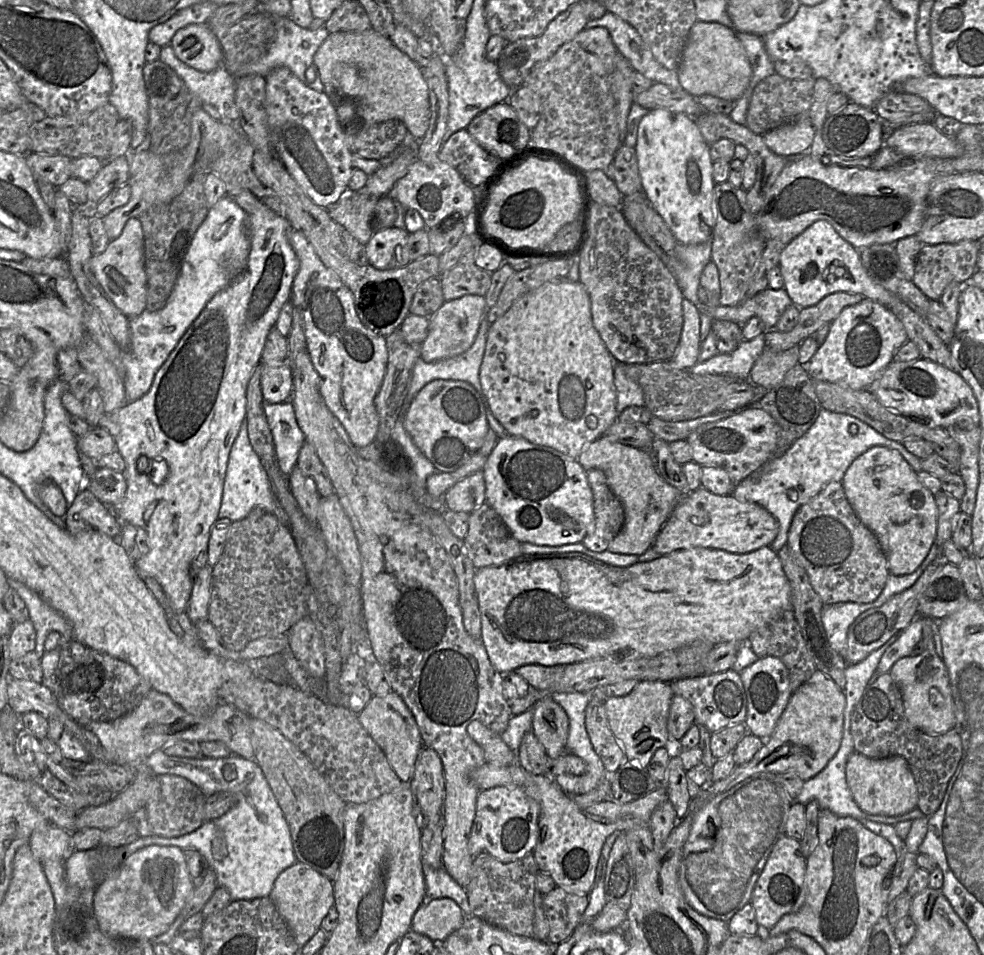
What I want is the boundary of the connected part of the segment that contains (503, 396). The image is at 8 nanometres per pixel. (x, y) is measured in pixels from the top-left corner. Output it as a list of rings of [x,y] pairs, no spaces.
[[[551,281],[519,297],[503,316],[490,325],[480,366],[479,379],[483,395],[488,400],[490,410],[504,427],[507,435],[522,437],[533,444],[555,449],[571,458],[577,459],[582,450],[588,444],[603,436],[618,417],[614,385],[615,363],[616,360],[606,348],[593,325],[590,298],[585,287],[579,281]]]

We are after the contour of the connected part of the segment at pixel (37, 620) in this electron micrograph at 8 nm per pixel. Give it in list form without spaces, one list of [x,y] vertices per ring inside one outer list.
[[[9,580],[9,587],[13,588],[26,604],[29,620],[36,632],[34,651],[40,659],[44,655],[44,644],[50,632],[61,634],[61,646],[73,639],[71,623],[61,613],[50,607],[36,592],[16,580]]]

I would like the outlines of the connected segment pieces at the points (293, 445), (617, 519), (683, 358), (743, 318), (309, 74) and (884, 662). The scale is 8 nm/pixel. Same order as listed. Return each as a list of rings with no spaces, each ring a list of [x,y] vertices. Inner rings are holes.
[[[263,402],[265,416],[272,433],[275,459],[280,471],[289,476],[297,465],[299,451],[305,442],[294,412],[293,403]]]
[[[588,470],[587,480],[593,493],[595,519],[581,543],[593,552],[604,552],[624,525],[624,507],[609,488],[602,470]]]
[[[683,299],[683,329],[676,354],[668,361],[675,369],[690,369],[700,354],[701,314],[691,301]]]
[[[767,288],[740,304],[718,306],[711,311],[711,316],[715,320],[727,320],[740,326],[756,316],[763,321],[765,329],[770,329],[776,325],[786,308],[792,304],[793,301],[785,288],[776,290]]]
[[[272,16],[276,29],[274,41],[270,44],[266,54],[254,63],[249,63],[239,68],[234,77],[240,78],[247,75],[259,75],[266,77],[270,71],[277,67],[288,68],[300,81],[308,87],[324,92],[319,70],[314,64],[314,56],[323,42],[328,38],[329,32],[325,27],[318,30],[309,30],[300,27],[289,17]]]
[[[917,617],[908,627],[899,633],[897,640],[882,655],[875,676],[888,673],[896,661],[911,656],[912,651],[922,639],[922,623],[923,620]]]

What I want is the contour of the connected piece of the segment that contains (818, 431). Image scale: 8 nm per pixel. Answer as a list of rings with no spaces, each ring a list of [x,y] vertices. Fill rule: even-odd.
[[[822,408],[812,427],[802,437],[796,440],[783,456],[774,460],[769,460],[759,470],[750,474],[746,479],[736,484],[733,493],[730,495],[733,495],[740,502],[752,502],[759,504],[777,519],[779,523],[779,532],[770,547],[774,551],[778,552],[783,546],[788,544],[788,532],[790,525],[793,516],[799,507],[808,503],[812,498],[818,495],[828,483],[842,482],[842,479],[852,462],[874,446],[884,446],[897,450],[916,473],[922,471],[921,460],[914,454],[910,453],[905,448],[903,443],[884,437],[871,426],[853,416],[842,413],[834,413]],[[851,425],[857,426],[858,432],[856,435],[852,435],[850,433],[849,428]],[[792,488],[796,489],[798,492],[798,497],[795,501],[792,501],[788,497],[788,490]]]

